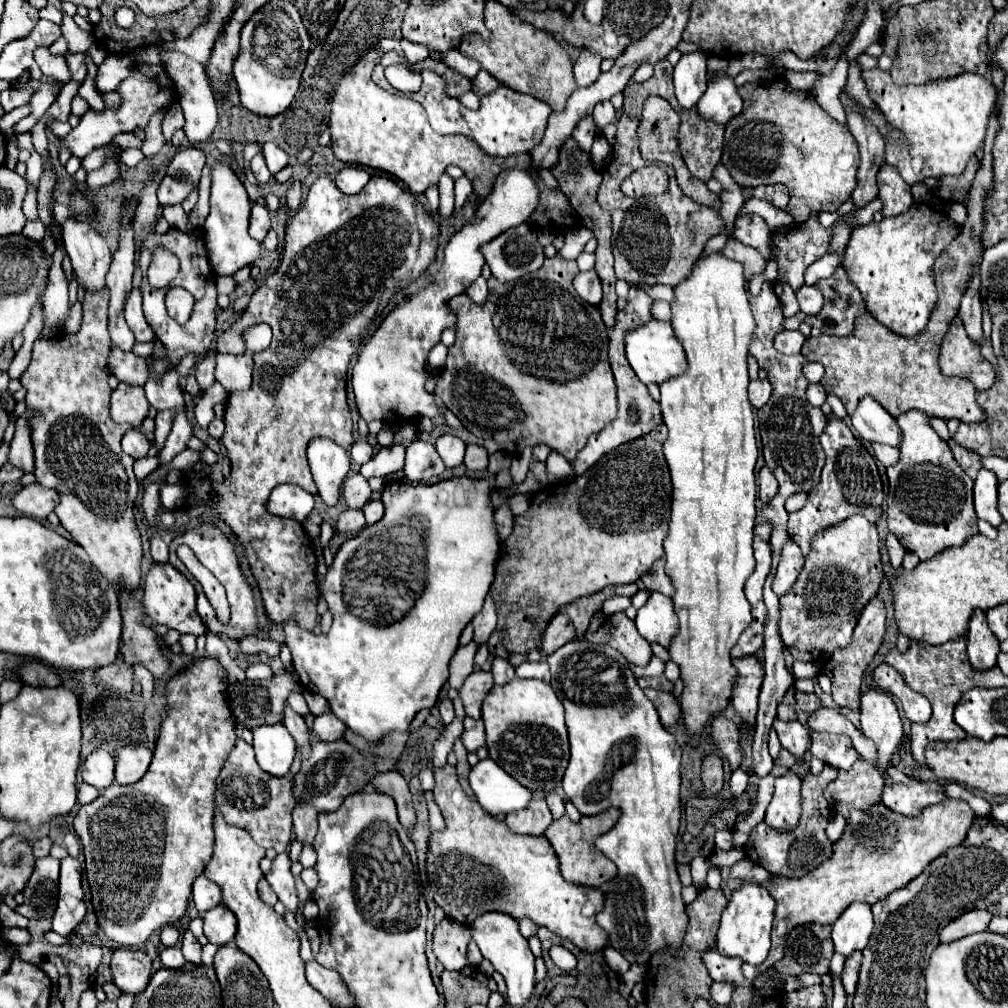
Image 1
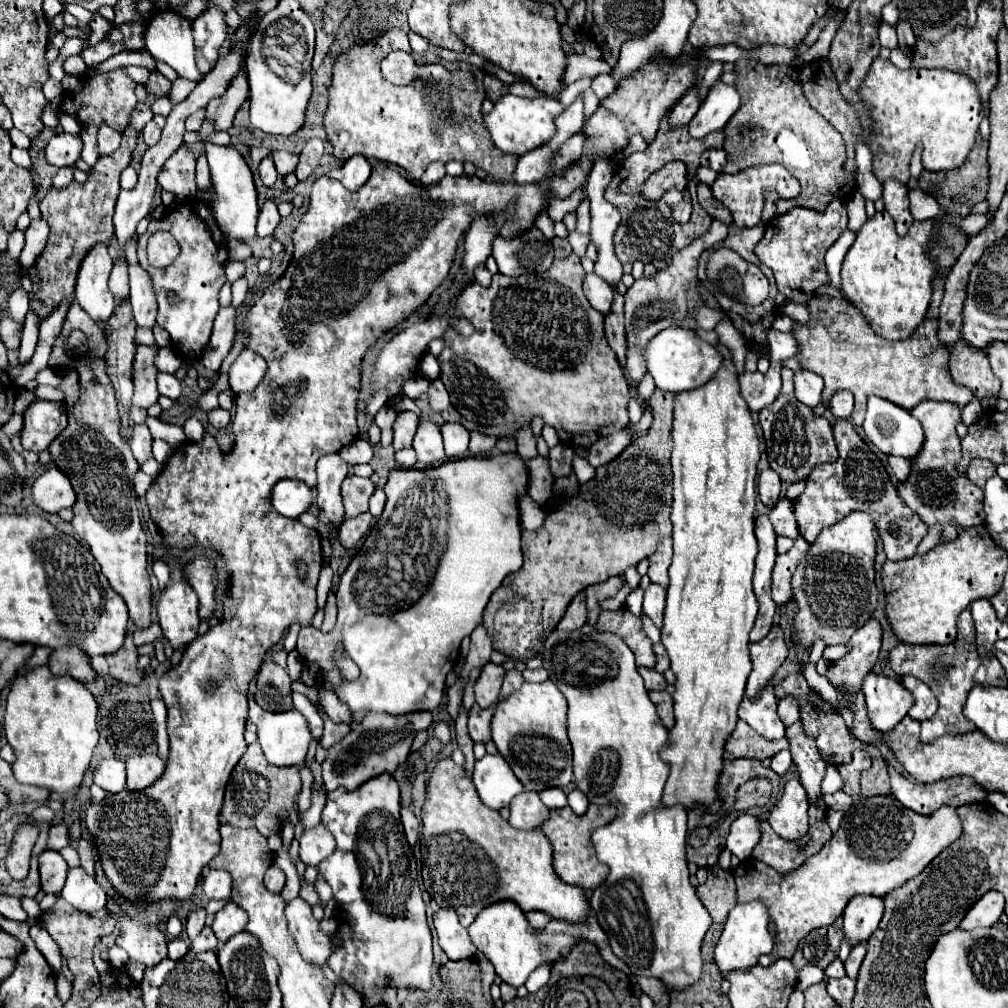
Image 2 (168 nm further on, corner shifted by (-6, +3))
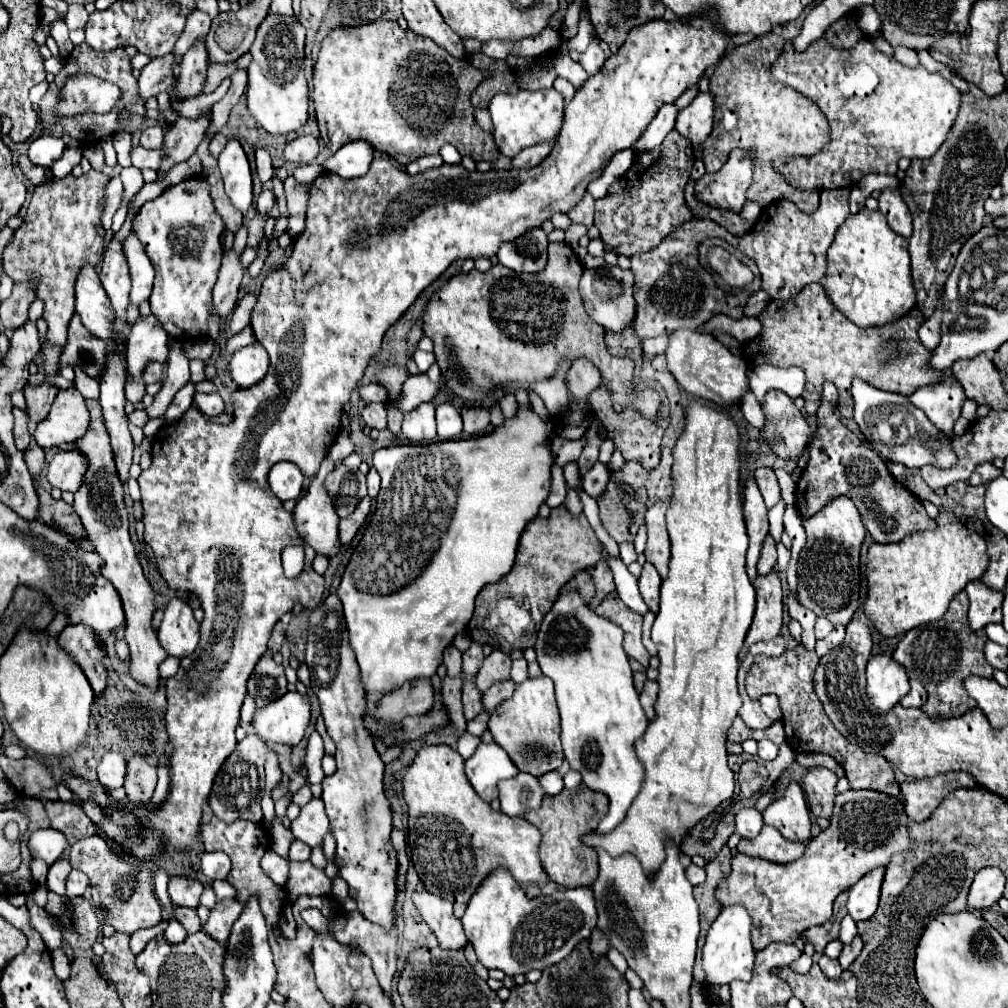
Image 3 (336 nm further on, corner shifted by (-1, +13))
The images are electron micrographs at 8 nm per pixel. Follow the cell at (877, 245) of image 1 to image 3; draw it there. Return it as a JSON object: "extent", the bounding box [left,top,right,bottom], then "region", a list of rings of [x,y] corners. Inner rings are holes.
{"extent":[822,209,916,329],"region":[[[860,209],[838,227],[828,249],[828,269],[822,283],[836,309],[862,329],[880,327],[904,317],[916,305],[908,239],[894,233],[880,211]]]}

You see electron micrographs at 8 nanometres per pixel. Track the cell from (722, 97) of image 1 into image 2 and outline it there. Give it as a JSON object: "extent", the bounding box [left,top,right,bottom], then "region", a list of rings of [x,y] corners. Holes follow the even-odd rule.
{"extent":[689,81,739,139],"region":[[[717,81],[711,87],[701,109],[695,113],[693,121],[689,123],[689,135],[695,139],[701,139],[713,131],[723,129],[725,123],[731,119],[731,115],[737,109],[739,109],[737,91],[733,87]]]}

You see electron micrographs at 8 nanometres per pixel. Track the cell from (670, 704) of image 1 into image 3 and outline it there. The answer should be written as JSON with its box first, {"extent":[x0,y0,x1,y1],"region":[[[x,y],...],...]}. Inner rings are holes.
{"extent":[640,681,658,721],"region":[[[646,681],[644,689],[640,693],[640,703],[642,703],[642,707],[644,707],[650,721],[656,717],[656,709],[654,709],[656,697],[658,697],[658,683],[656,681]]]}

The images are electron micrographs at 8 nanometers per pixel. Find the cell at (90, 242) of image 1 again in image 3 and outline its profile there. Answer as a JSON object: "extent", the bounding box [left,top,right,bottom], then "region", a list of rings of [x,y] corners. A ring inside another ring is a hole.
{"extent":[76,265,112,339],"region":[[[86,265],[80,269],[76,279],[76,313],[82,317],[84,327],[96,335],[98,339],[112,339],[112,305],[108,303],[108,297],[104,295],[104,287],[100,283],[98,271],[94,265]]]}

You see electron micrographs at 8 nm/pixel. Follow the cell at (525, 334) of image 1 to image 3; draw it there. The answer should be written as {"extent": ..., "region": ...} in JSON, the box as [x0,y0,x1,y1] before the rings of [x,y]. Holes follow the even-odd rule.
{"extent":[422,243,660,419],"region":[[[550,243],[548,263],[538,273],[514,273],[502,265],[494,265],[486,273],[474,269],[466,275],[452,277],[440,291],[436,291],[430,297],[422,313],[422,329],[424,335],[428,335],[434,341],[436,363],[440,365],[446,387],[456,397],[460,397],[466,405],[480,407],[486,395],[490,395],[494,389],[498,389],[504,383],[532,385],[538,381],[546,381],[552,375],[556,375],[564,359],[574,363],[576,359],[586,357],[598,367],[602,375],[602,385],[608,387],[612,403],[620,403],[624,407],[628,403],[632,407],[642,407],[642,415],[654,419],[660,407],[660,395],[652,387],[644,387],[642,395],[638,391],[632,391],[634,363],[630,359],[616,359],[614,355],[608,353],[604,345],[604,333],[606,333],[604,327],[594,323],[582,305],[578,293],[580,275],[582,275],[582,263],[578,261],[576,253],[564,243]]]}

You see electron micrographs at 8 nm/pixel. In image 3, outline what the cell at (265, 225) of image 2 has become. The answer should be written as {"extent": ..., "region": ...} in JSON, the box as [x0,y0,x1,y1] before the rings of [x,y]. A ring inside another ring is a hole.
{"extent":[256,189,276,215],"region":[[[264,189],[264,191],[260,193],[258,201],[256,201],[256,209],[258,209],[258,213],[260,213],[260,215],[268,215],[270,209],[274,207],[274,201],[276,201],[274,193],[272,193],[270,189]]]}

